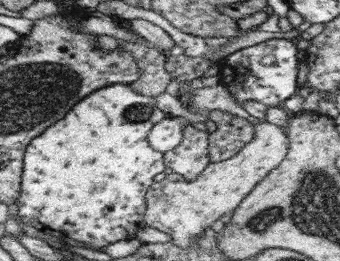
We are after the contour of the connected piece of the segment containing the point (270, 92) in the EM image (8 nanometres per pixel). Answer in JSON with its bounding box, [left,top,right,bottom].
[217,38,298,107]

